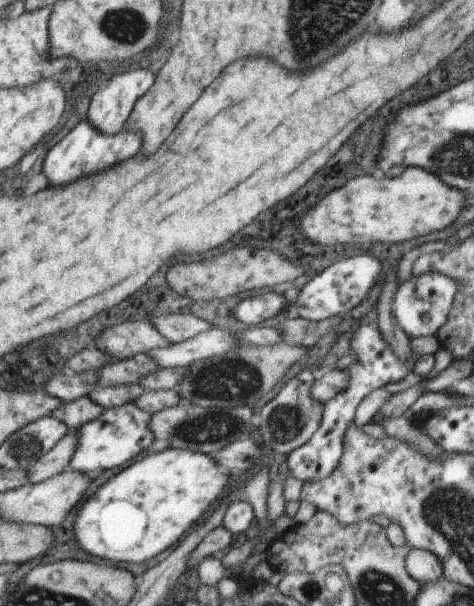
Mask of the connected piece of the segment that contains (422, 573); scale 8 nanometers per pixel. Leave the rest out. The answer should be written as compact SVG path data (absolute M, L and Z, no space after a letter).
M411 548L405 559L405 568L421 584L435 582L443 577L441 561L432 552L423 549Z

